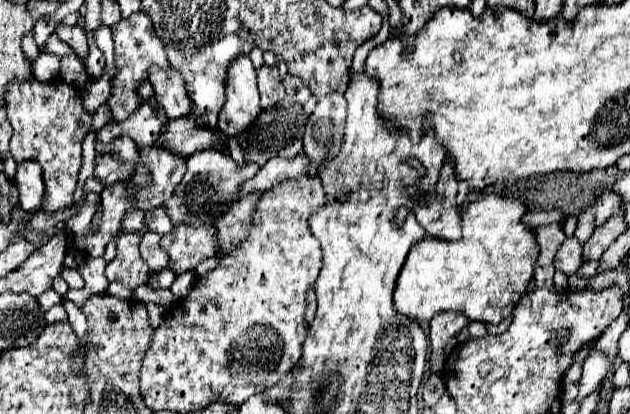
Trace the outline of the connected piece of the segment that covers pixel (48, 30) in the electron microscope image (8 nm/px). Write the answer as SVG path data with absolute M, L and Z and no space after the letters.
M37 20L35 28L33 28L33 38L35 38L35 42L37 42L39 48L43 48L47 44L47 40L49 40L51 34L53 34L53 28L45 20Z

